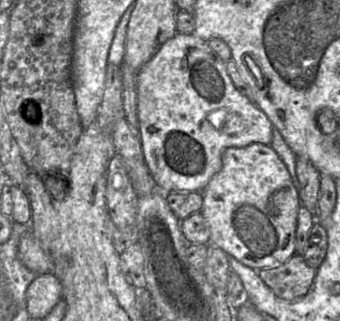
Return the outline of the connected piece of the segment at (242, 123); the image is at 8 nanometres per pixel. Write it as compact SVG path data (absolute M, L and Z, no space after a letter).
M176 33L175 36L166 41L160 47L158 52L136 72L135 80L137 92L137 117L143 157L154 181L167 193L173 191L202 192L211 177L221 169L222 153L227 148L245 147L251 143L271 145L273 125L267 115L247 96L236 89L228 75L226 63L209 47L207 41L204 41L195 34L186 35Z

